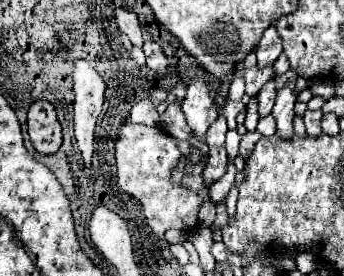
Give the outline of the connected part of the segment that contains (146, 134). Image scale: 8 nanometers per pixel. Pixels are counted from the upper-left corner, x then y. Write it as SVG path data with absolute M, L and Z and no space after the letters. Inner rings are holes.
M121 125L115 139L115 155L111 155L111 159L115 159L119 165L115 167L117 185L125 187L125 193L137 199L139 209L145 211L145 219L153 221L157 229L163 231L163 235L167 229L188 232L199 225L197 215L205 199L199 197L199 193L193 189L171 183L171 171L179 165L181 151L177 147L177 141L165 129L157 125Z

